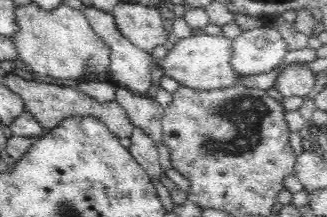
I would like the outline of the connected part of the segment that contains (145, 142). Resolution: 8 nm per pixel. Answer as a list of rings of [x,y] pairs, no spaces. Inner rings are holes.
[[[133,126],[133,134],[130,136],[131,144],[128,148],[133,158],[144,168],[144,171],[159,182],[161,178],[161,163],[159,162],[159,151],[154,145],[153,139],[144,133],[142,128]]]

